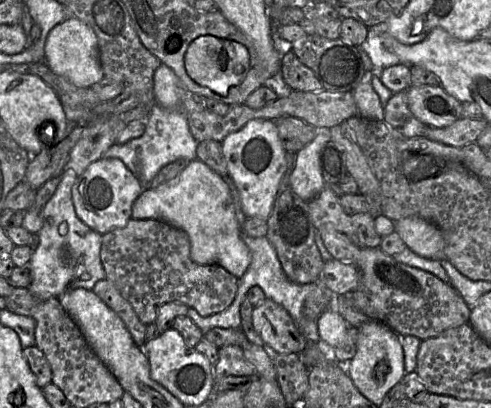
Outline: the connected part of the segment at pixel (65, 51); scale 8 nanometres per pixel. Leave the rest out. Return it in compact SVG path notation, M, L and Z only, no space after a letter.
M67 17L49 32L45 62L55 74L80 88L89 88L104 77L97 37L90 26L75 17Z

